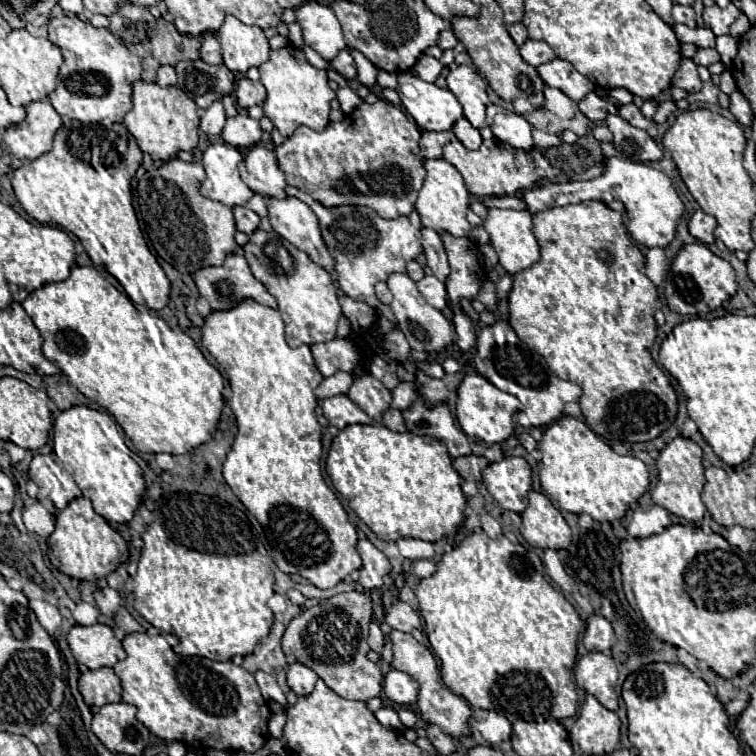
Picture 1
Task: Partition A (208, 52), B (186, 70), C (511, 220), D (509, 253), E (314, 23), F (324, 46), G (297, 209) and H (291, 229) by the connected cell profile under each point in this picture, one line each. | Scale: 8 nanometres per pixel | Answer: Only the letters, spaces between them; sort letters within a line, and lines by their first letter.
A
B
C D
E F
G H

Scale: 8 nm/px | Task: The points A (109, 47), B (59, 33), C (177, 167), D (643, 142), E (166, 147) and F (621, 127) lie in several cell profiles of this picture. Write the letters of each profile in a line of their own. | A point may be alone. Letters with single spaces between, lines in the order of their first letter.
A B
C
D F
E

